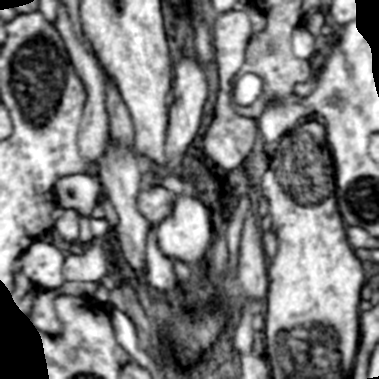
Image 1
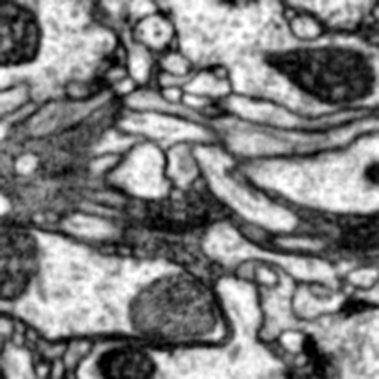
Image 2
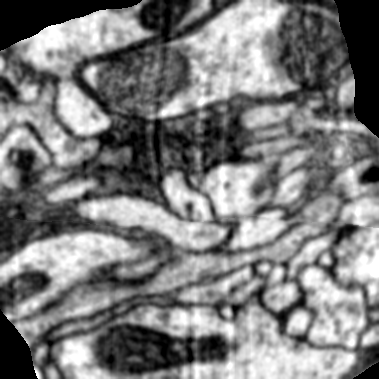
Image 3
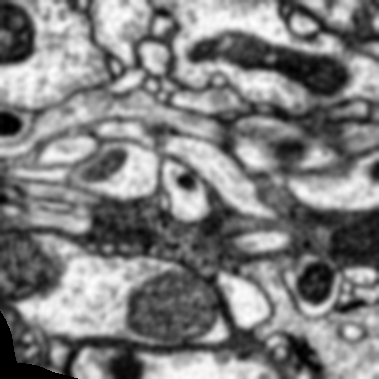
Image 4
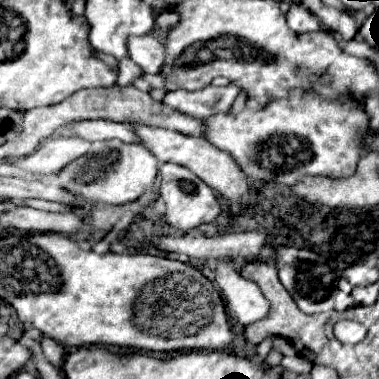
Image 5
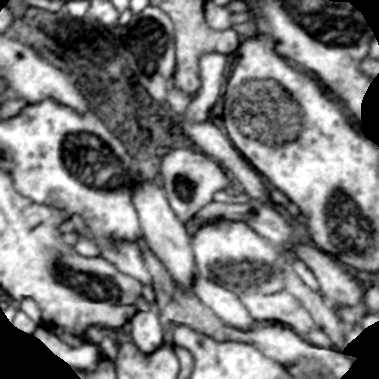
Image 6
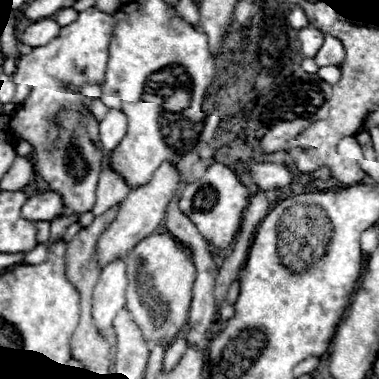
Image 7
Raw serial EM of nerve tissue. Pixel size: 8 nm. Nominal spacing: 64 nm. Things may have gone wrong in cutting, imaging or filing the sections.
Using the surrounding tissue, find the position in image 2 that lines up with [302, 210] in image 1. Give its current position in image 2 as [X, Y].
[133, 297]

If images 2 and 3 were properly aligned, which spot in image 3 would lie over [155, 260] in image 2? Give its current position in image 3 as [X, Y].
[175, 114]

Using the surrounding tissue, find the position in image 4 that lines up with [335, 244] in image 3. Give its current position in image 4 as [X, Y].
[105, 78]

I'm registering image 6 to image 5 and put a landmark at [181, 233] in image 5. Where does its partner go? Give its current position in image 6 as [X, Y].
[214, 161]

